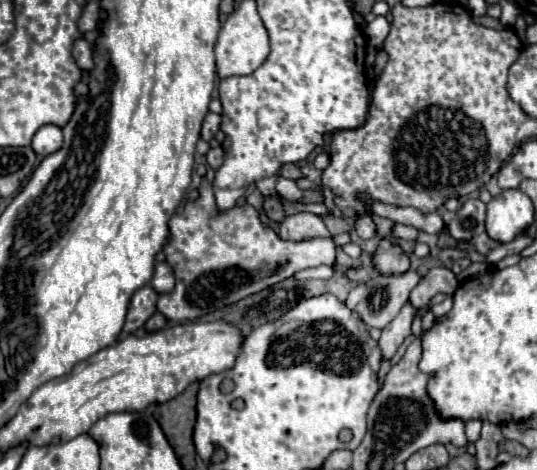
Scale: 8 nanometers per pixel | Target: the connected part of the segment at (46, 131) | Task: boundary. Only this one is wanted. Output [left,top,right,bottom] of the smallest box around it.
[32,124,64,156]

